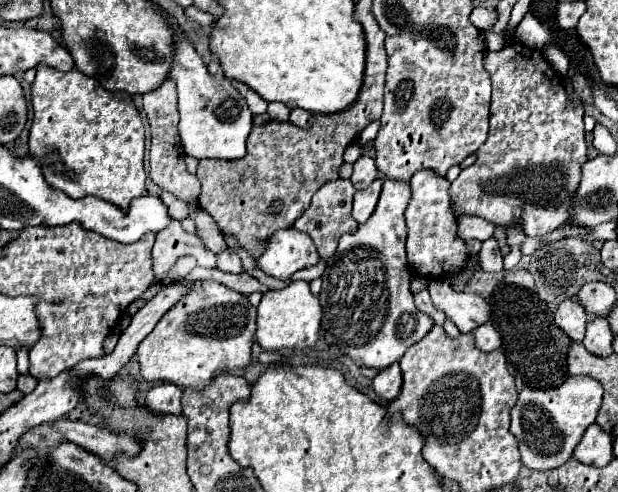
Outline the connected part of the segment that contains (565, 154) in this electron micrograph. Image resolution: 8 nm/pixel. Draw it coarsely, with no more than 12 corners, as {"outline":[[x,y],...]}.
{"outline":[[540,50],[486,52],[490,132],[454,218],[570,218],[584,108]]}

